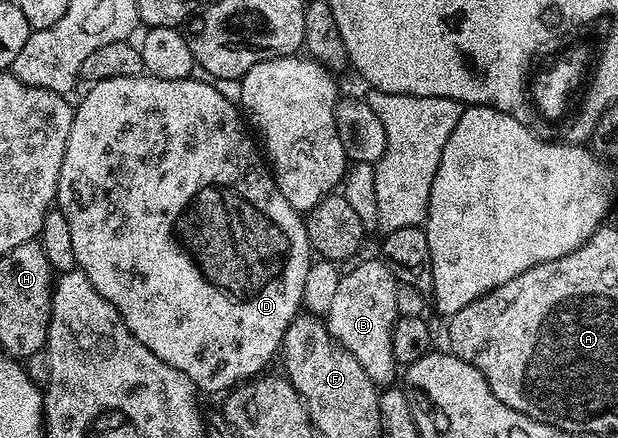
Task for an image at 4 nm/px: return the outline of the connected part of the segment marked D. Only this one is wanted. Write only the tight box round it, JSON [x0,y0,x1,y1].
[55,74,313,394]

